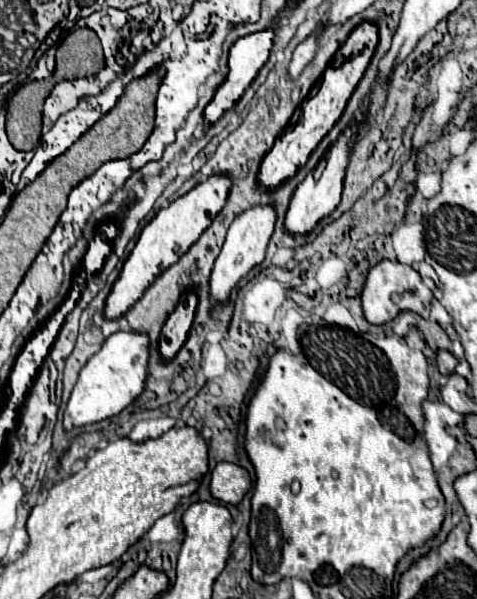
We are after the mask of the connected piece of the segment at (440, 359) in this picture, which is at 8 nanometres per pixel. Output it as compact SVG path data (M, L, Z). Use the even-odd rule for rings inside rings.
M437 351L437 367L441 375L451 375L455 371L457 359L449 351Z

